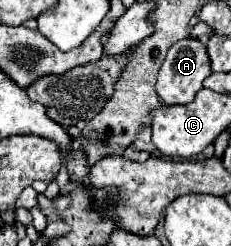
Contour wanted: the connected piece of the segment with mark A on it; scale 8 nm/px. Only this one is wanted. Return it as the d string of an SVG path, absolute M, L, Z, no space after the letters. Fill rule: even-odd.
M192 37L182 39L168 49L166 61L162 63L160 73L158 73L156 93L164 105L186 105L202 89L202 81L210 73L212 73L212 69L210 69L210 59L208 59L206 47L198 39L192 39Z

